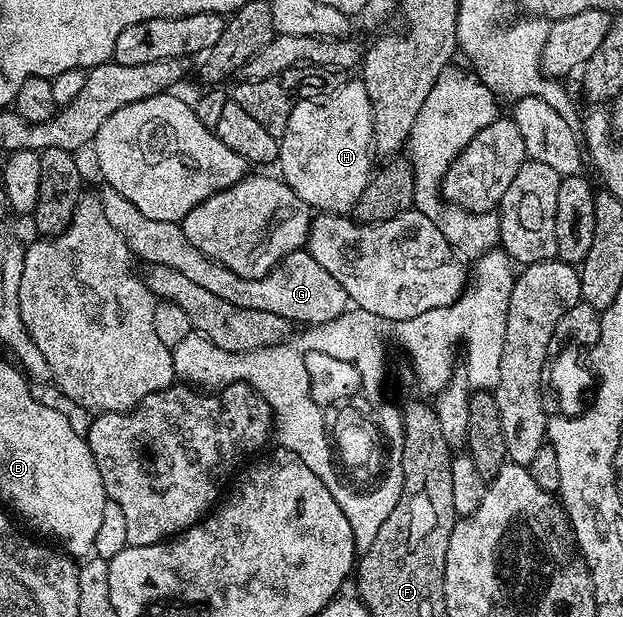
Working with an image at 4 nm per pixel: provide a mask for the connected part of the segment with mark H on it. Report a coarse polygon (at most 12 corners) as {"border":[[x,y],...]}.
{"border":[[362,80],[296,100],[278,172],[350,214],[373,172]]}

